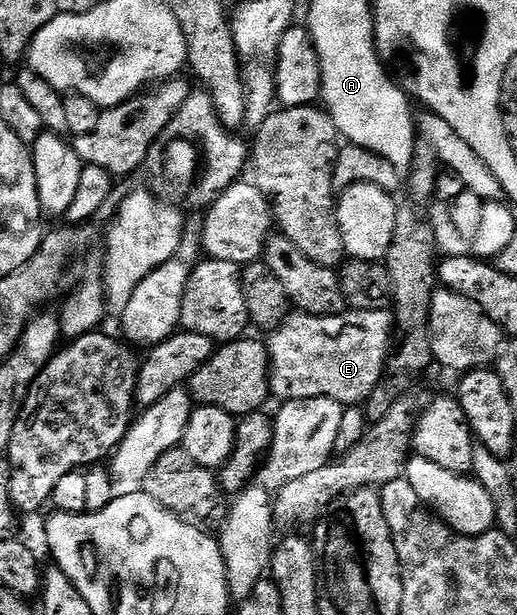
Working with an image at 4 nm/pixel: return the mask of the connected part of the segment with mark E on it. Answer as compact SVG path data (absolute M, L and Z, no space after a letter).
M389 310L290 313L267 338L269 393L282 403L330 398L342 404L363 404L385 377L394 338L395 318Z

